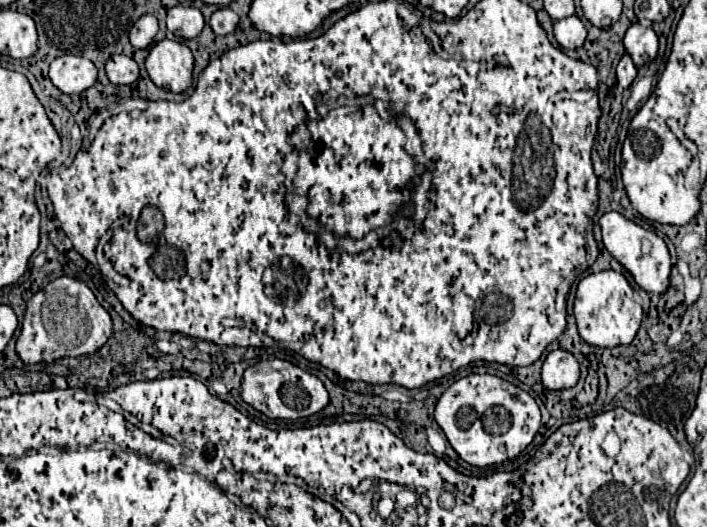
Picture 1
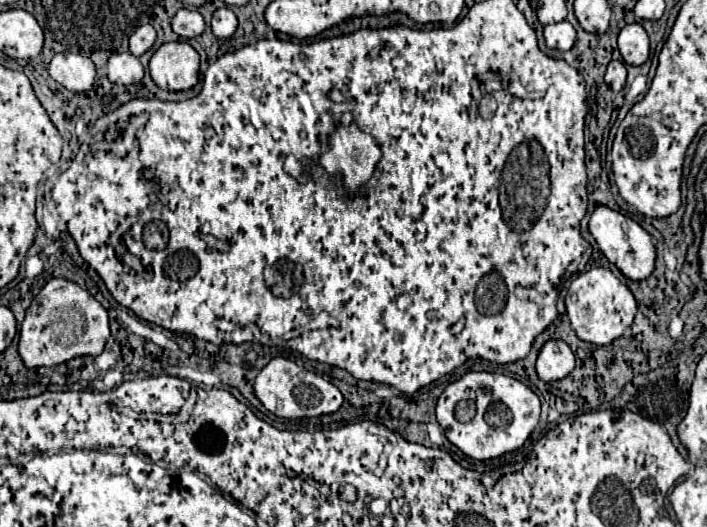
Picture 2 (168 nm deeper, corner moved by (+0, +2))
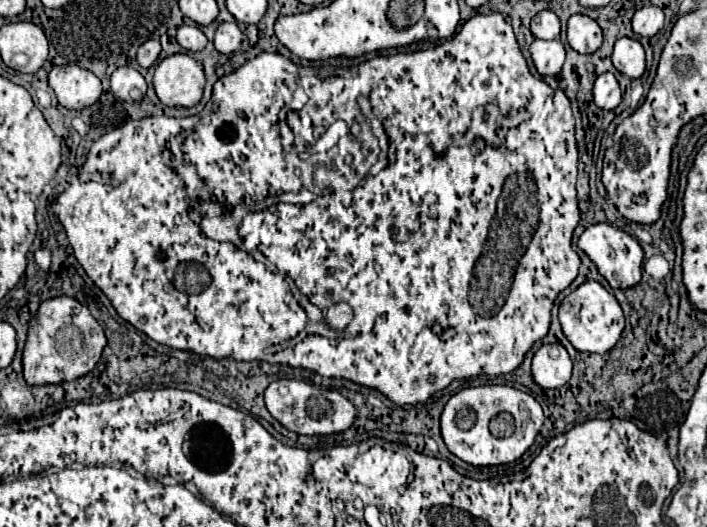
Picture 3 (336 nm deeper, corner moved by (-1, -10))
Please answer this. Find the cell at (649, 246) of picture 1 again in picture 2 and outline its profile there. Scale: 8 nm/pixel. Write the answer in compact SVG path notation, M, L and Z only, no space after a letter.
M597 206L589 220L589 232L595 238L595 242L599 244L599 250L607 256L607 260L611 264L615 264L627 278L639 282L639 280L647 280L653 274L655 258L657 258L653 238L631 218L623 216L621 212L615 212L607 206Z

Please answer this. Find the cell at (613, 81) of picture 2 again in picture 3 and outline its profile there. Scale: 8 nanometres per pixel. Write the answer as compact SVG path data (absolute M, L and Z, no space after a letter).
M610 72L600 74L594 82L592 96L594 96L594 104L598 108L614 110L622 100L622 92L620 92L620 86L618 86L618 80L614 78L614 74L610 74Z

